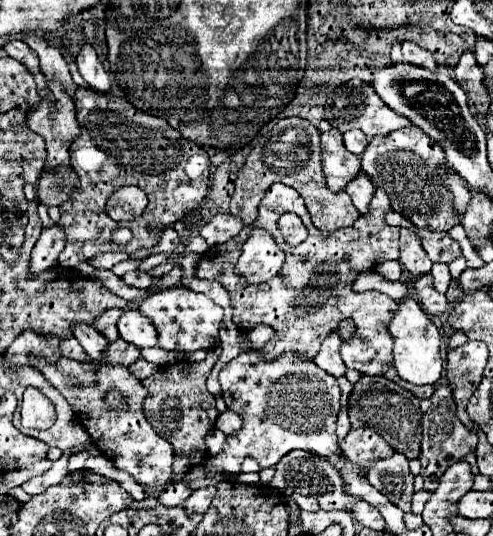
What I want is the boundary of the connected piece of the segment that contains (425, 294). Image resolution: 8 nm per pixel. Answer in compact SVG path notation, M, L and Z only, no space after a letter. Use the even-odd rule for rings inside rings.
M430 274L420 276L414 282L414 288L416 288L416 294L418 294L418 302L422 304L424 310L428 310L434 316L442 316L444 314L444 310L448 308L448 302L446 302L446 298L442 294L438 294L432 288L432 276Z

